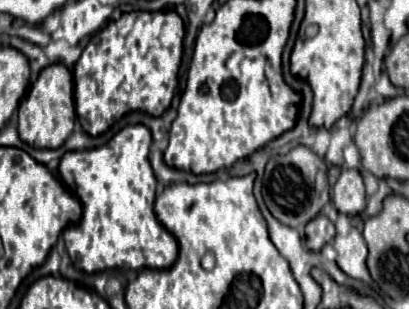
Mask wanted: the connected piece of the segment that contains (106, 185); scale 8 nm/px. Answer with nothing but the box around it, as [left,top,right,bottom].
[60,123,178,273]

